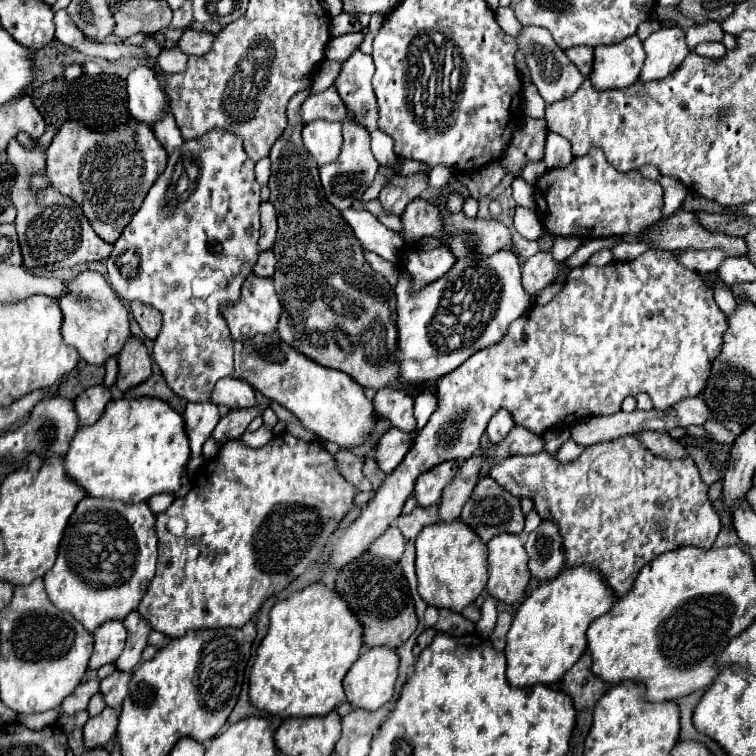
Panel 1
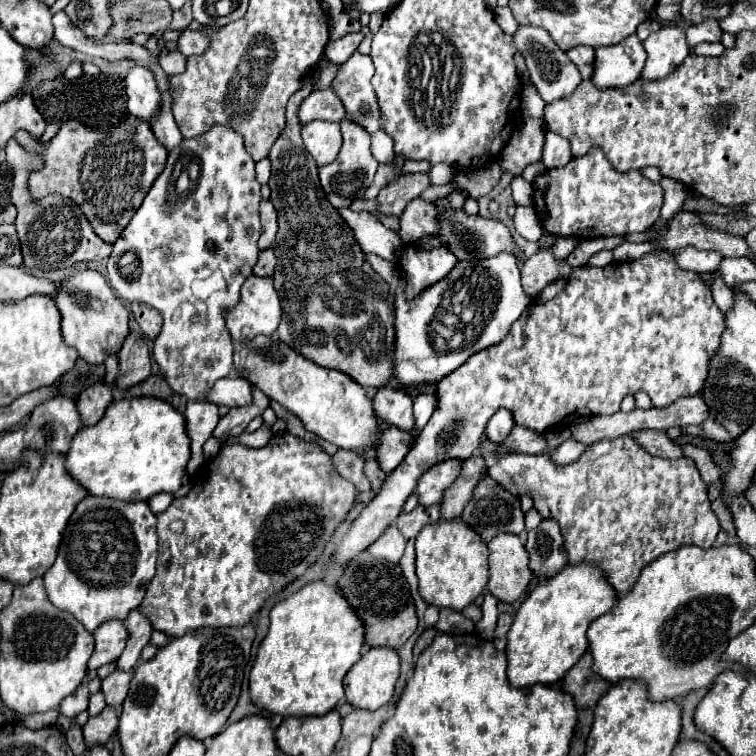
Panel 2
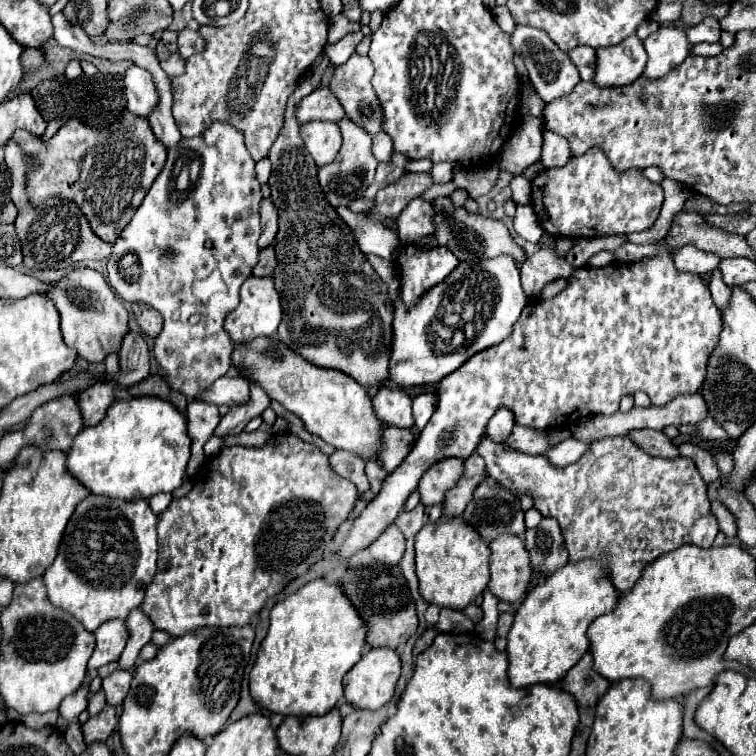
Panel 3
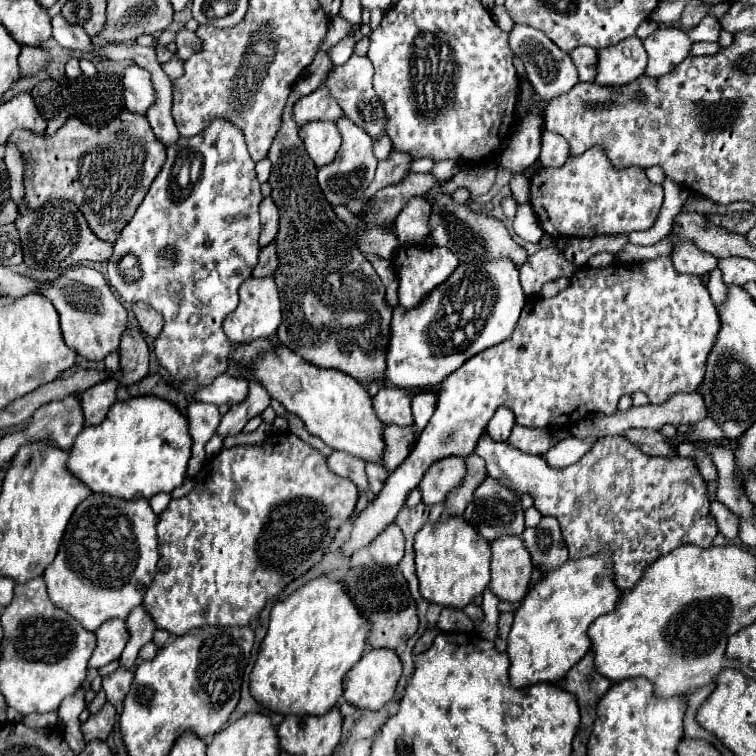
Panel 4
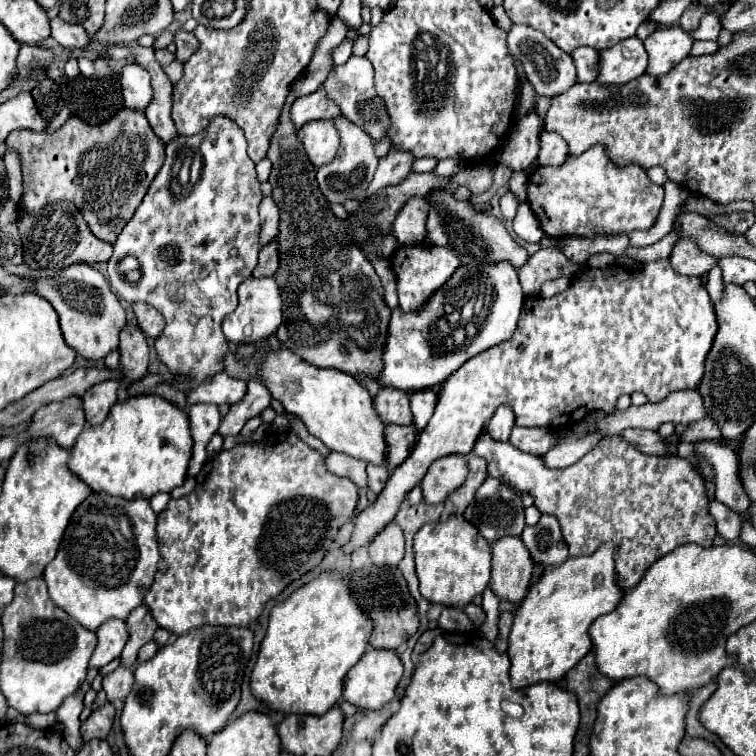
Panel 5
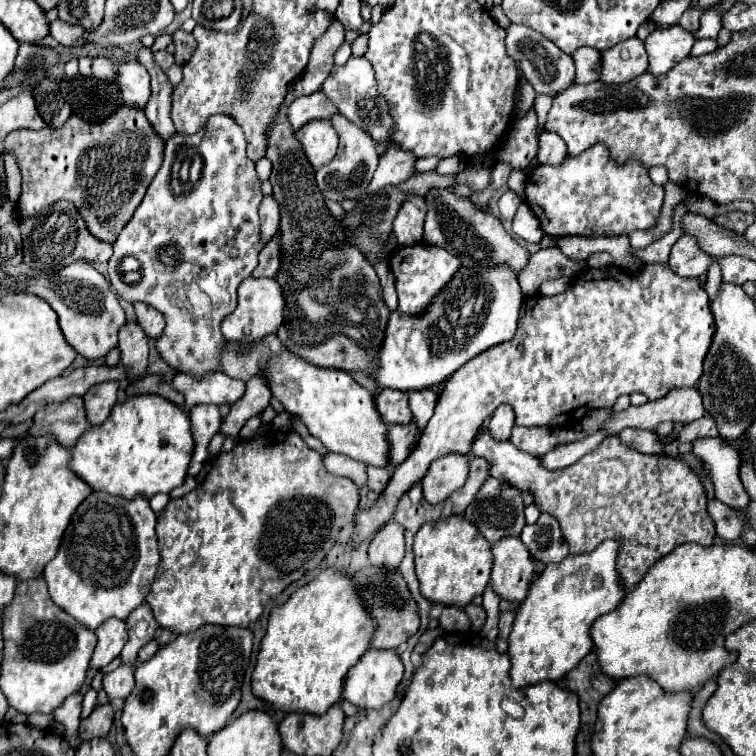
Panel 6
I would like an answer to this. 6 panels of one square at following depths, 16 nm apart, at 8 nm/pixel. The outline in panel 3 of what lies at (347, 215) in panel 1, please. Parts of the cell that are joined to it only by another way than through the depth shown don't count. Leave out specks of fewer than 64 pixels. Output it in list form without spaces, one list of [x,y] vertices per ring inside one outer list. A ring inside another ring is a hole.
[[[336,208],[336,214],[350,228],[356,230],[358,246],[364,254],[376,254],[376,256],[394,262],[394,250],[398,250],[400,246],[400,240],[397,234],[394,234],[394,230],[368,220],[366,214],[354,214],[348,208]]]

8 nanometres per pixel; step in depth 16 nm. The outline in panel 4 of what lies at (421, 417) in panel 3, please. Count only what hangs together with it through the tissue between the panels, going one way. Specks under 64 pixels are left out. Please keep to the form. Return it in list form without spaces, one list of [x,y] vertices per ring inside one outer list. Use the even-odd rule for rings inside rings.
[[[418,392],[412,396],[412,414],[414,414],[414,424],[416,430],[422,432],[422,428],[428,424],[436,408],[436,396],[434,392]]]

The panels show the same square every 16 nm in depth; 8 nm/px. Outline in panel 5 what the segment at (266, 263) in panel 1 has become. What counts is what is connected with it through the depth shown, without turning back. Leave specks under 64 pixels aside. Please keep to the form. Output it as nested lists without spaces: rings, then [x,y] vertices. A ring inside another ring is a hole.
[[[274,238],[272,242],[268,242],[262,250],[260,250],[260,262],[254,270],[254,276],[274,276],[276,270],[280,266],[280,256],[278,256],[278,238]]]

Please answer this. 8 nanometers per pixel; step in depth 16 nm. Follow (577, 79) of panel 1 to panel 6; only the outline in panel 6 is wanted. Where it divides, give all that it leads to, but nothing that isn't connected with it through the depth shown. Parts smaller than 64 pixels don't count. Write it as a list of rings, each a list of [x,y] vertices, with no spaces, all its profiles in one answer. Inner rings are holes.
[[[510,24],[506,28],[506,48],[508,48],[508,54],[512,56],[512,60],[520,66],[524,78],[536,90],[536,94],[550,94],[550,90],[560,92],[572,84],[572,80],[574,80],[572,56],[564,54],[556,44],[552,44],[540,32],[534,32],[532,28],[522,26],[522,24]]]

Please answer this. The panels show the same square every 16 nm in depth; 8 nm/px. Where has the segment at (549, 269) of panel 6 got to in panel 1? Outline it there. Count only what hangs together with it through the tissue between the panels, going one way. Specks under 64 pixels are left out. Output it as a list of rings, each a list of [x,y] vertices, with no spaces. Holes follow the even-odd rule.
[[[550,250],[538,252],[532,258],[528,258],[526,262],[522,262],[522,286],[528,294],[536,296],[542,288],[552,284],[560,272],[568,276],[570,270],[572,268],[566,262],[554,260]]]

